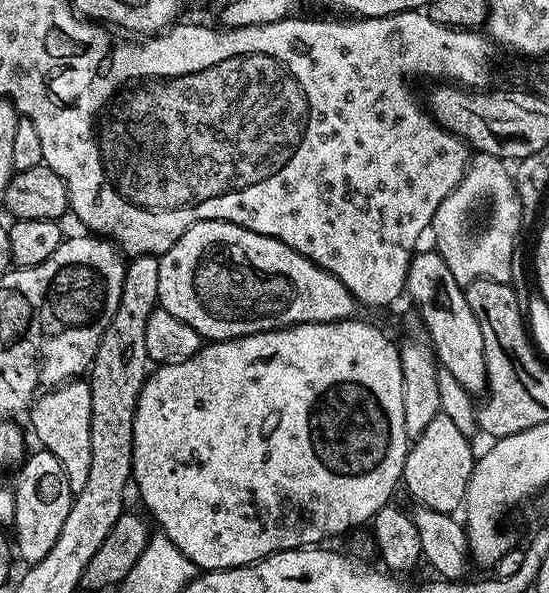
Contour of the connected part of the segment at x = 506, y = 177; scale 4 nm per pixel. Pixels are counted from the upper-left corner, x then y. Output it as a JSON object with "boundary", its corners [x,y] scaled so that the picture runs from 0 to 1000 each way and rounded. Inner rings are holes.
{"boundary":[[[863,255],[854,278],[847,282],[843,300],[800,341],[800,351],[789,363],[785,400],[792,422],[814,442],[821,462],[829,462],[829,476],[851,482],[867,472],[900,472],[929,477],[927,464],[934,459],[934,417],[942,411],[942,396],[949,391],[953,359],[942,307],[933,288],[923,285],[922,272],[902,266],[885,256]],[[882,344],[891,344],[898,359],[883,371],[878,384],[869,384],[867,358]]]}

